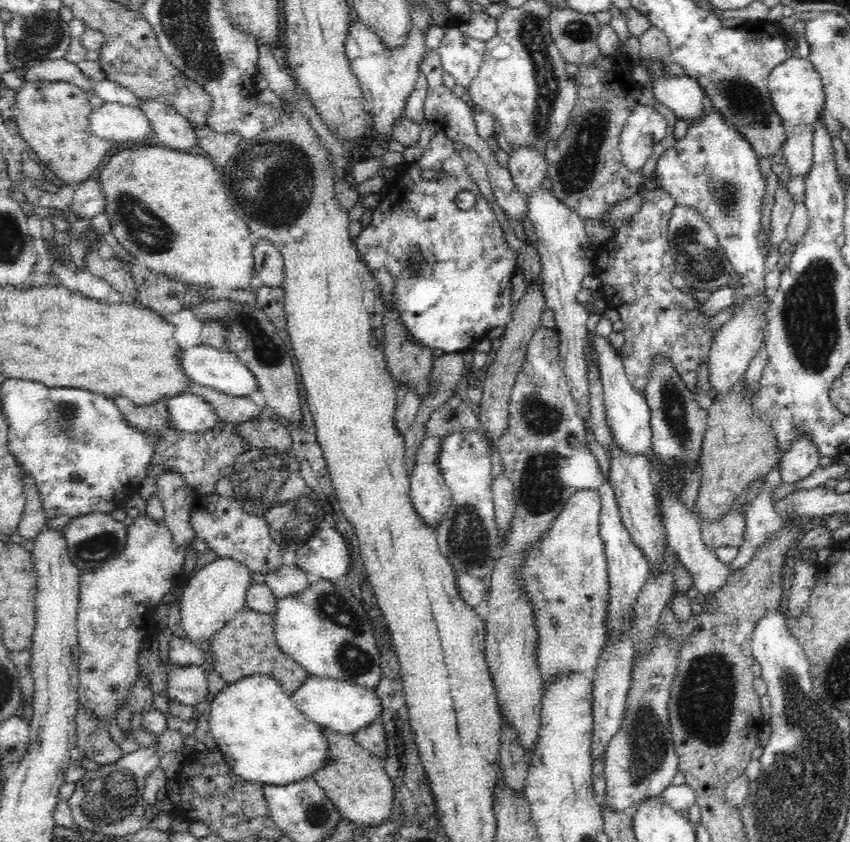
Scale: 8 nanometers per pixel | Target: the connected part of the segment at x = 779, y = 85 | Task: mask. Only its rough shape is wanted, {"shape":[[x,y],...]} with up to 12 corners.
{"shape":[[791,57],[766,76],[771,110],[790,130],[824,107],[810,60]]}

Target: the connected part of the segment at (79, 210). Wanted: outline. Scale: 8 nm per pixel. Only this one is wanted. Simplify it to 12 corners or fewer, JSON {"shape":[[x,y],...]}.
{"shape":[[86,179],[69,209],[92,219],[105,212],[101,182]]}

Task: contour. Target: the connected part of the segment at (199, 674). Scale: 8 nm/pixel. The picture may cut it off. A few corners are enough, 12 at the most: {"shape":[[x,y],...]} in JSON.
{"shape":[[170,662],[166,694],[194,706],[206,700],[206,672]]}

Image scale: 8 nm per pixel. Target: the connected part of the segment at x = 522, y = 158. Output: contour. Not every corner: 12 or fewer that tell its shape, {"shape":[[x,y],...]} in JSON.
{"shape":[[535,146],[509,150],[508,169],[526,199],[546,186],[549,162]]}

